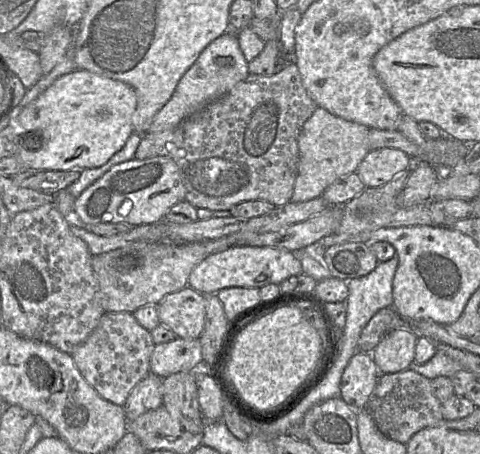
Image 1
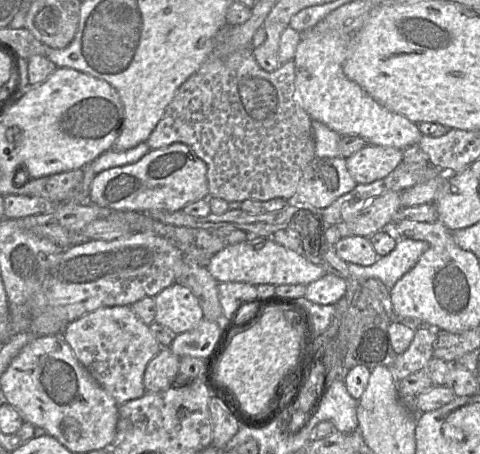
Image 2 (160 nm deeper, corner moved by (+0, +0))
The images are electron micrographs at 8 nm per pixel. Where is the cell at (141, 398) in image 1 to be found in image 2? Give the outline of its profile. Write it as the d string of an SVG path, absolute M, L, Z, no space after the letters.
M164 347L154 356L144 371L143 384L146 393L158 393L174 385L178 375L180 357Z

